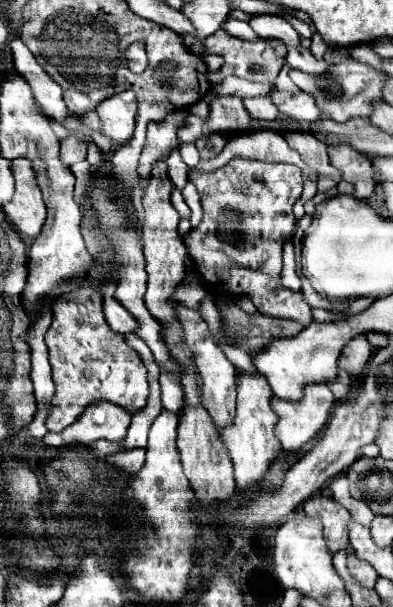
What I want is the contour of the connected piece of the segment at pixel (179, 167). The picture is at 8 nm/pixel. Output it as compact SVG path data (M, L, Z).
M172 150L170 156L168 156L168 160L166 160L166 164L168 164L168 176L170 176L172 184L174 184L178 190L182 190L182 188L186 186L186 182L188 182L188 172L190 172L190 168L182 162L180 152L178 152L178 150Z

